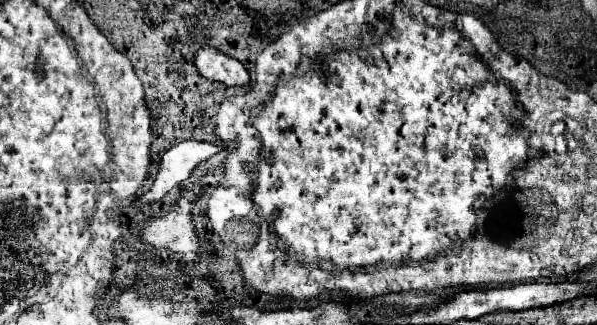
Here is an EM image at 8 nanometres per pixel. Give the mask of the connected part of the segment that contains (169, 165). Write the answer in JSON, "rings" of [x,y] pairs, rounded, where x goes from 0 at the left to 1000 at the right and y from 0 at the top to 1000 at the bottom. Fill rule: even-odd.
{"rings":[[[307,434],[276,465],[270,483],[270,514],[263,532],[263,551],[256,575],[243,594],[240,618],[266,618],[276,594],[283,594],[290,575],[300,575],[320,532],[323,520],[337,502],[347,495],[353,477],[367,471],[370,452],[360,440],[340,440],[340,434]]]}

